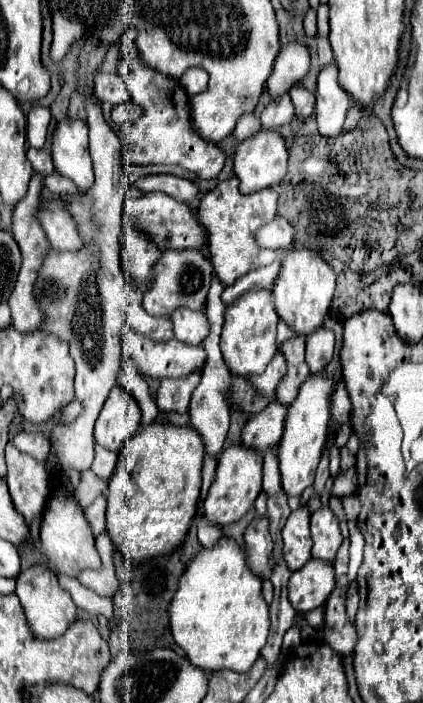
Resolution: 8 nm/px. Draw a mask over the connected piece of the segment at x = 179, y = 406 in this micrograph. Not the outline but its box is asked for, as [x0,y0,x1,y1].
[157,372,201,412]

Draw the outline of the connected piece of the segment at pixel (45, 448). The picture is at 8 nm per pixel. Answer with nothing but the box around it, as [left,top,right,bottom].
[13,432,51,462]

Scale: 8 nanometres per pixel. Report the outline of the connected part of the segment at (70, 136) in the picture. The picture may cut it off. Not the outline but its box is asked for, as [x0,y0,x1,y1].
[51,118,94,190]

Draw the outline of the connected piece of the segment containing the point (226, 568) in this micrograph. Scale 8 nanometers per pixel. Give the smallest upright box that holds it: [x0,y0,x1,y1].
[169,536,269,672]

